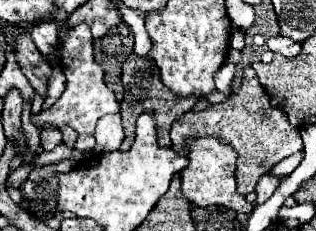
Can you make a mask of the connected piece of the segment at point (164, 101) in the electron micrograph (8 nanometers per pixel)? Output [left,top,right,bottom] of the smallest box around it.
[119,54,197,152]

